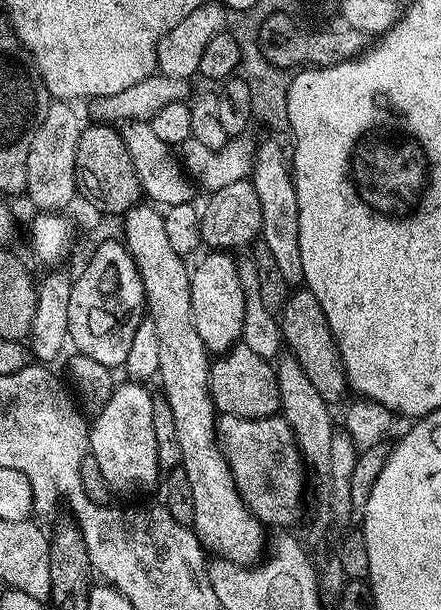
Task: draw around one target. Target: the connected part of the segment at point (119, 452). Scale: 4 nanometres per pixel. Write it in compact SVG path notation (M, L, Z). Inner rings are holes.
M142 382L119 383L114 392L108 398L108 402L102 407L101 412L93 417L90 424L89 455L96 458L101 472L104 474L104 482L115 493L118 492L146 492L158 480L160 469L156 458L156 433L152 427L152 406L154 396L149 392L147 385Z

